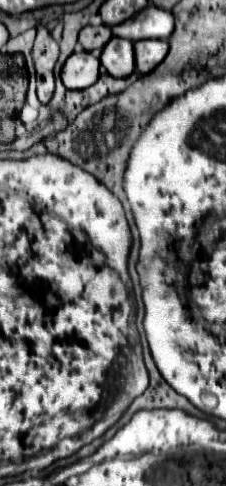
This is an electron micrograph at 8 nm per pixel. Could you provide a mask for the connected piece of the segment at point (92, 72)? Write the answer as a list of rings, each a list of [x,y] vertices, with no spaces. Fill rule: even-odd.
[[[73,52],[61,68],[61,80],[69,90],[91,86],[99,76],[99,56],[93,52]]]

